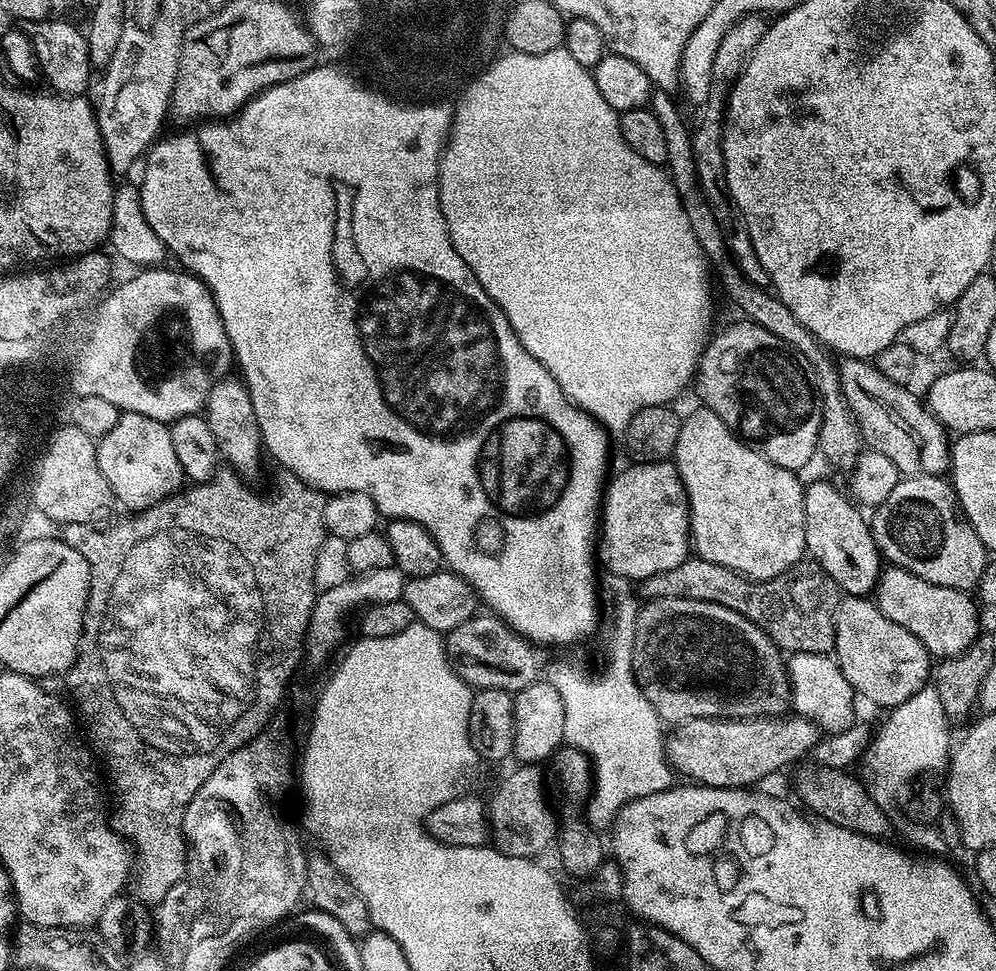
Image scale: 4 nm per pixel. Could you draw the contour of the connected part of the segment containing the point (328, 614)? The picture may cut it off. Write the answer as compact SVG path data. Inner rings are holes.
M379 568L370 572L361 572L351 577L341 579L340 583L323 589L317 595L310 622L308 623L308 635L306 637L306 656L310 661L316 664L324 664L328 660L328 655L339 646L345 643L344 635L347 634L348 628L344 623L348 620L348 615L352 611L363 609L370 604L380 604L383 600L393 599L394 594L400 594L404 591L406 577L399 568Z

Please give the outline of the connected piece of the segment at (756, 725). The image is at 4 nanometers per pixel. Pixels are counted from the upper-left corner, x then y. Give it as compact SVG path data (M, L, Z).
M795 714L749 720L685 720L673 728L665 742L668 763L679 775L681 772L689 781L708 788L752 788L766 774L784 772L795 760L805 759L822 735L816 725Z

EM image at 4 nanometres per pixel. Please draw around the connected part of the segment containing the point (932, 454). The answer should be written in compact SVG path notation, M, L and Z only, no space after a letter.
M844 358L839 361L838 375L840 389L848 403L848 409L852 411L852 417L856 419L856 425L860 427L861 441L871 451L878 454L886 454L894 466L898 466L901 477L909 476L938 476L943 477L950 468L950 436L944 425L937 422L935 416L928 411L927 403L920 400L915 391L910 388L898 386L898 382L890 382L886 374L882 374L875 363L868 360L854 360Z

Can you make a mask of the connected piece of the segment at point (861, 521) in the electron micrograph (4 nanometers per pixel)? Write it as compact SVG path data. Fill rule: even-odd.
M816 480L804 489L804 529L806 530L806 552L815 563L819 564L830 578L834 578L841 593L850 596L867 597L876 587L882 571L880 549L876 547L869 521L865 513L847 495L844 496L828 480Z

